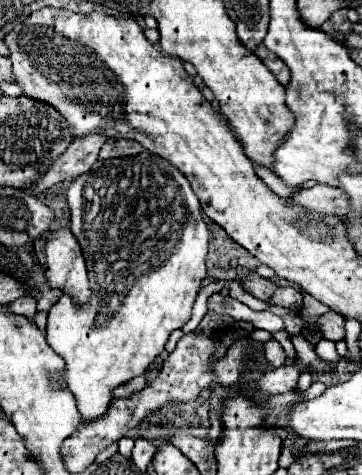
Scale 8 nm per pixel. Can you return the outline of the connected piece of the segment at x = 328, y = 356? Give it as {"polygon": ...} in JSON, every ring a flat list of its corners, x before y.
{"polygon":[[323,338,320,342,315,345,316,354,323,360,326,361,339,361,341,357,336,352,334,342]]}

